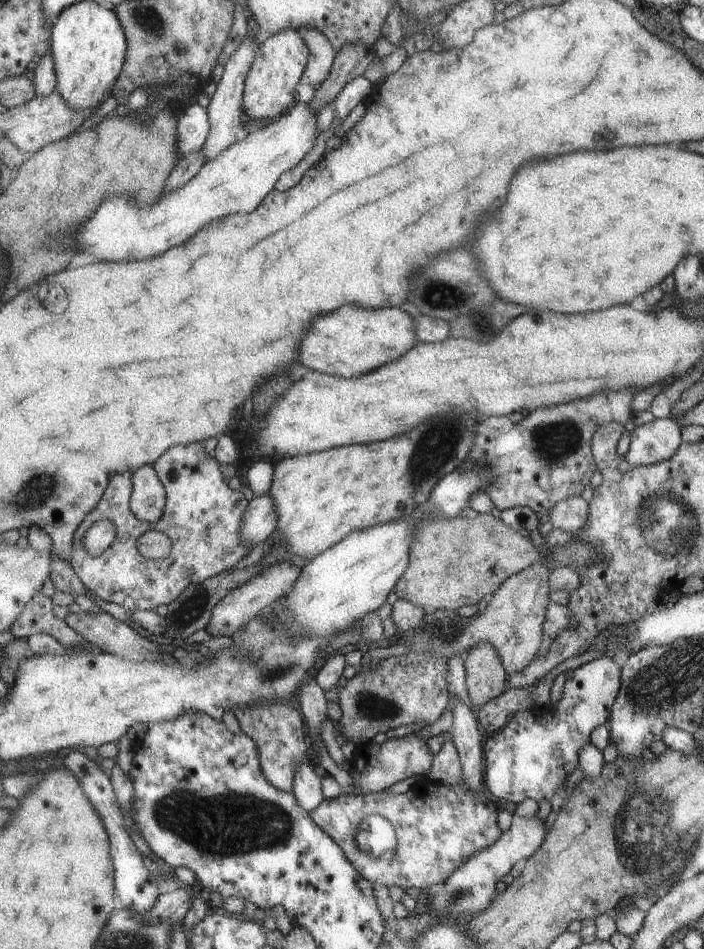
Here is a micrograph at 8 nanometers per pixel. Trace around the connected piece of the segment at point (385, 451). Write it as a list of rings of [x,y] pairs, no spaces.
[[[456,408],[454,412],[432,416],[430,420],[418,424],[418,428],[412,428],[410,432],[394,436],[390,440],[344,445],[273,462],[274,474],[268,496],[272,498],[272,506],[276,512],[276,530],[280,530],[280,534],[286,538],[287,551],[292,556],[306,556],[308,560],[312,560],[334,544],[342,542],[350,532],[404,518],[420,504],[424,504],[441,479],[466,460],[474,444],[476,426],[478,420],[474,420],[472,414]]]

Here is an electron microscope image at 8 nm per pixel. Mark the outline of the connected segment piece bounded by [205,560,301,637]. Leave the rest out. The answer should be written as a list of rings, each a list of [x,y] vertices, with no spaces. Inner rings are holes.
[[[282,560],[278,564],[274,564],[274,568],[268,568],[262,574],[250,578],[242,586],[231,590],[214,606],[205,630],[214,637],[233,637],[237,631],[244,629],[252,618],[256,618],[257,615],[261,614],[263,608],[271,606],[276,600],[283,597],[298,580],[300,573],[301,571],[294,568],[290,562]]]

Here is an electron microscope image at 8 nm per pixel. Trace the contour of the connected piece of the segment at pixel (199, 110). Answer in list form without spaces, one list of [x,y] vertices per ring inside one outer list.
[[[197,103],[186,106],[178,120],[178,156],[182,160],[190,152],[198,152],[210,134],[208,109]]]

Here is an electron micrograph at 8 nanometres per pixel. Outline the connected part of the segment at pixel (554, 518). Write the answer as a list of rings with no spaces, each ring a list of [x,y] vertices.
[[[573,496],[570,500],[558,503],[548,518],[553,528],[560,528],[566,532],[578,532],[589,515],[589,501],[583,496]]]

